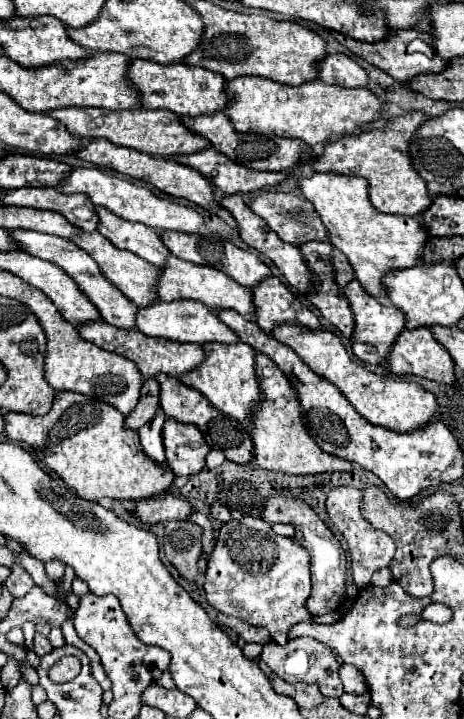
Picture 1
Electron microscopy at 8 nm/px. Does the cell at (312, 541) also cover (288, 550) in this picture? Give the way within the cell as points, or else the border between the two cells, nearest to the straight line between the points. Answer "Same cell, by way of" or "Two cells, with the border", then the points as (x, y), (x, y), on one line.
Two cells, with the border (293, 538), (293, 541), (300, 543), (301, 547), (304, 547), (310, 555), (310, 582), (312, 589), (305, 601), (305, 607), (312, 616)

